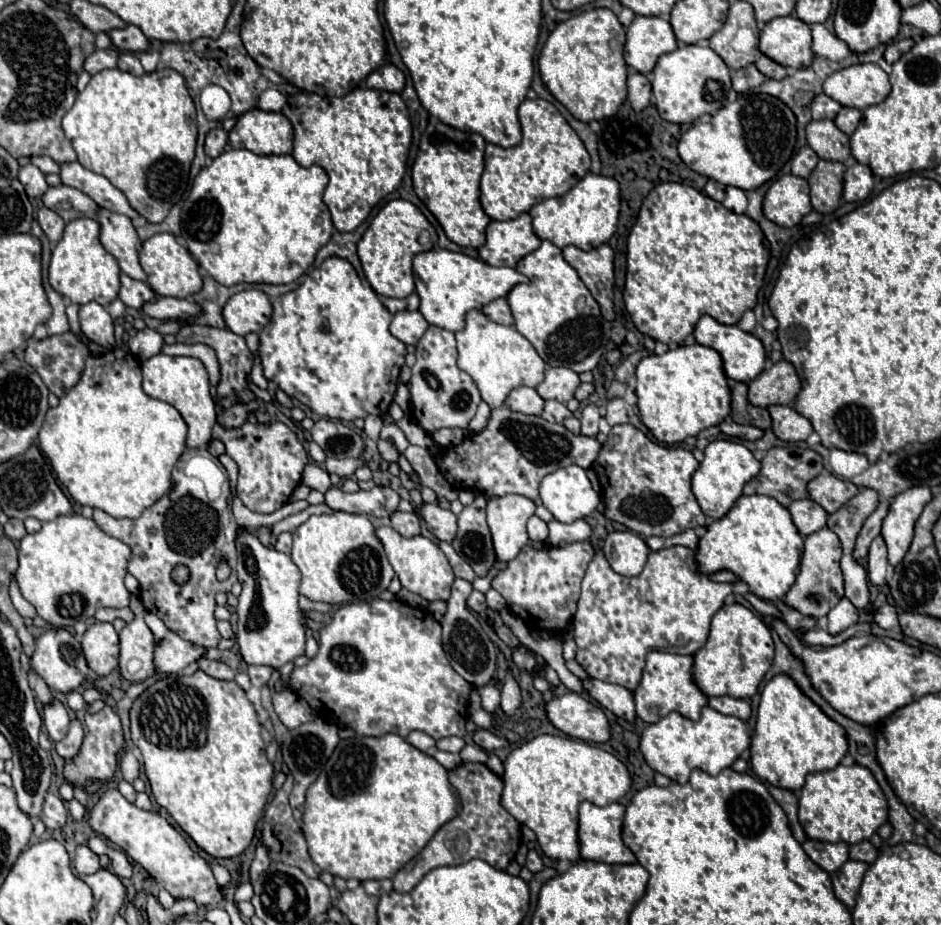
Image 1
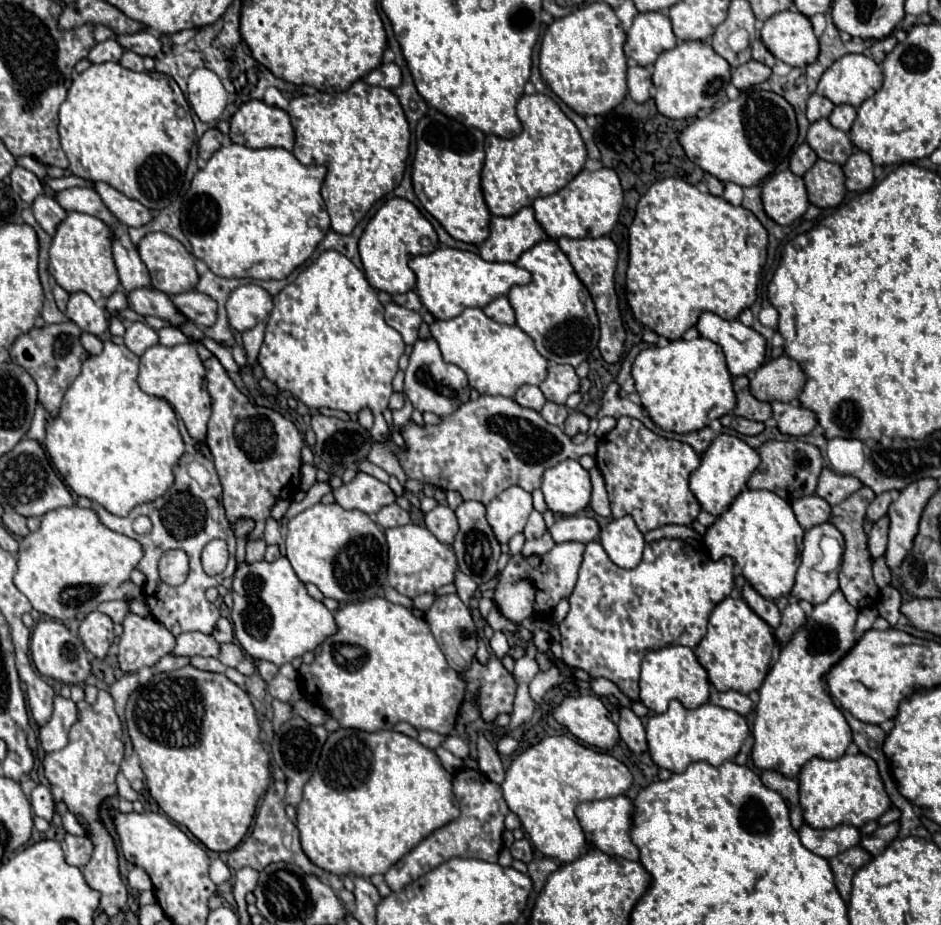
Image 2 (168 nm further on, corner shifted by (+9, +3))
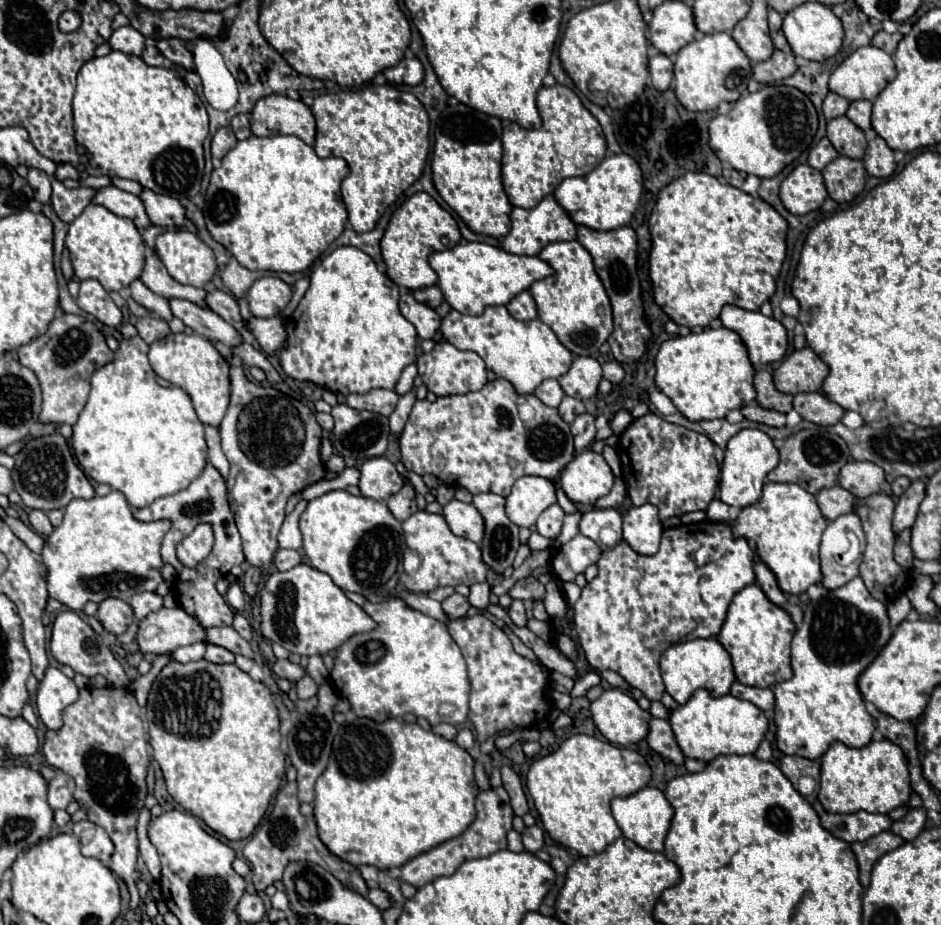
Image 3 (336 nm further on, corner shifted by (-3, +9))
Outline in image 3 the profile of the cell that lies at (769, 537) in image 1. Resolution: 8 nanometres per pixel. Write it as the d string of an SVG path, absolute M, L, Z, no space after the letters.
M768 483L764 497L750 507L744 507L734 521L734 537L746 537L756 543L760 559L774 571L784 593L804 593L810 585L822 581L820 569L820 539L828 525L816 497L794 483Z

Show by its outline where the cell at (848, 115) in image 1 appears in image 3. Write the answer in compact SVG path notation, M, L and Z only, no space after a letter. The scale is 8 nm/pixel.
M866 99L850 101L850 107L848 107L846 117L850 121L854 121L862 131L870 131L872 129L870 115L872 115L872 101L866 101Z

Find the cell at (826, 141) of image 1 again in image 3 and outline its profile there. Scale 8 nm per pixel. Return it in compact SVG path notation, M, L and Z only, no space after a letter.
M838 117L828 121L826 137L834 145L834 149L840 155L846 155L850 159L862 159L866 151L866 137L864 131L858 129L848 117Z

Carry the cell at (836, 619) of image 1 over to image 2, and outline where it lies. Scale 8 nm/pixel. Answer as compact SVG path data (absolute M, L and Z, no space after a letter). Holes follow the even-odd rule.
M836 591L828 601L814 607L804 629L782 647L778 661L768 671L762 687L758 689L760 701L756 705L756 717L752 727L754 747L752 763L762 771L778 771L794 779L802 765L812 757L838 759L844 755L852 741L852 731L842 711L832 703L830 695L822 687L822 679L828 669L838 663L854 645L854 623L858 609L854 609ZM798 645L802 653L798 653Z

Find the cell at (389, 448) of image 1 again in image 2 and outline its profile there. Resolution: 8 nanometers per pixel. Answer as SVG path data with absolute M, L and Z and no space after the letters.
M324 251L294 279L294 283L286 285L274 297L274 309L266 321L258 363L266 379L276 383L280 391L290 391L310 409L328 407L346 413L370 409L374 415L371 438L373 442L379 442L388 439L388 423L384 421L383 413L392 395L392 379L398 371L398 359L404 353L404 347L406 343L402 341L400 333L386 325L378 291L370 287L364 273L342 253Z

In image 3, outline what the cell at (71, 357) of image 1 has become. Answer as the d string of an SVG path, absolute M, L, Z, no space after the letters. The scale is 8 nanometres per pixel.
M68 313L56 317L46 335L22 345L18 349L18 361L36 373L42 387L42 413L38 421L74 425L86 405L92 373L112 359L114 353L108 349L102 331L92 321Z

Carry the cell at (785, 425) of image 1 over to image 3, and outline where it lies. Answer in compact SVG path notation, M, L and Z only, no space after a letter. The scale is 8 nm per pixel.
M822 393L794 395L794 411L798 411L804 419L816 425L836 425L844 415L844 409Z

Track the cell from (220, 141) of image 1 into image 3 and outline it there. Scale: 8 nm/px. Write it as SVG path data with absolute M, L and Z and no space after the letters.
M230 127L218 129L218 133L212 139L212 157L222 159L236 143L238 143L238 139L236 139L236 135L234 135L234 131Z

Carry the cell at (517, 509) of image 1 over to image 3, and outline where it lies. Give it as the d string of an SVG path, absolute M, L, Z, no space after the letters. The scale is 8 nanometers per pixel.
M520 477L506 497L506 515L518 527L530 527L540 513L556 503L556 487L546 477Z

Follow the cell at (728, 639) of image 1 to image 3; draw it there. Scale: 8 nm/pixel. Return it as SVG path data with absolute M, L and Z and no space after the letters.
M748 585L732 599L718 641L730 653L736 679L742 685L774 687L776 683L792 677L790 641L794 633L796 625L792 623L788 611L774 605L758 585Z

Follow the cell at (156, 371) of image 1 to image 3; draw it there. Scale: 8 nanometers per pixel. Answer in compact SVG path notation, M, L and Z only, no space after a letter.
M170 333L160 341L150 345L150 365L154 373L172 385L182 387L194 403L198 419L204 425L218 427L222 417L226 415L230 401L230 367L224 357L216 351L216 347L202 335L186 335L186 333Z

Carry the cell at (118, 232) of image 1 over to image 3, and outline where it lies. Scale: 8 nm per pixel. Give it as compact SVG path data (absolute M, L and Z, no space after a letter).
M146 257L146 265L144 265L140 279L144 281L144 285L148 289L152 289L154 293L158 293L166 299L186 299L200 307L208 307L206 305L208 291L174 281L158 257Z

